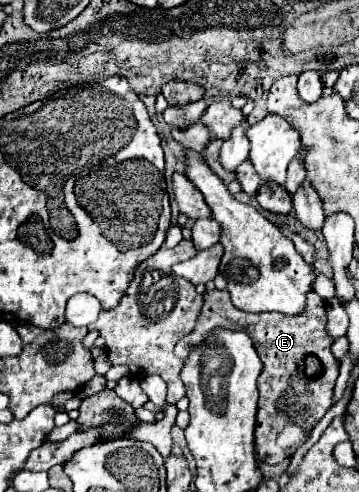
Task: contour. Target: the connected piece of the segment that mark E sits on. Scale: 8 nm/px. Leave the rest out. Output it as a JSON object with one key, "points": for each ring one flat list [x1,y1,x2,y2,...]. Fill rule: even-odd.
{"points":[[211,290,205,292,205,304,201,308,199,320,195,330,177,342,175,354,179,358,187,358,193,346,199,346,207,334,215,328,227,330,241,330,253,340,255,350,263,362,263,372,259,376,259,408,257,408,257,428,255,428,255,442,257,454,267,464,279,464,295,454,295,450,307,442,315,424,323,418,323,414,333,406,333,388,339,376,339,362,331,354,333,338,327,334,327,316,325,316,327,302,311,292,307,296,307,310,299,316,283,316,281,312,267,312,267,314,247,314,239,312,227,292],[307,356,317,356,323,364,323,376,311,380,303,376,303,360]]}

